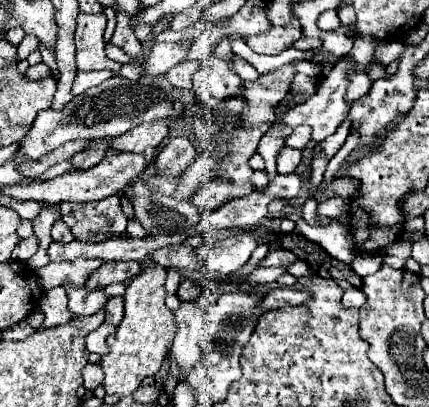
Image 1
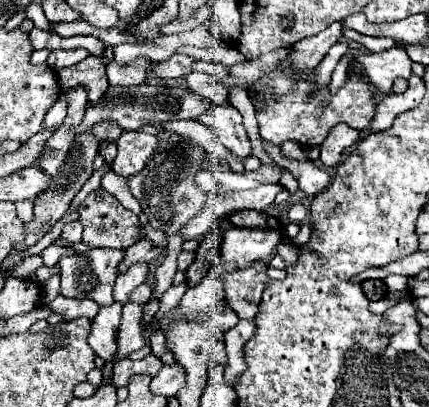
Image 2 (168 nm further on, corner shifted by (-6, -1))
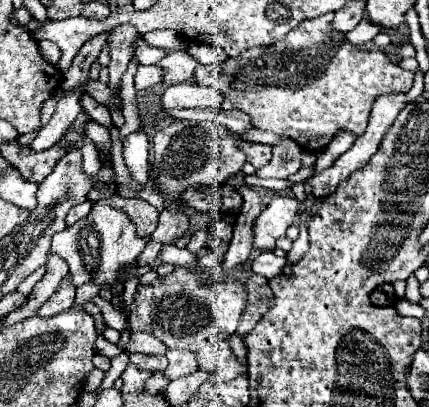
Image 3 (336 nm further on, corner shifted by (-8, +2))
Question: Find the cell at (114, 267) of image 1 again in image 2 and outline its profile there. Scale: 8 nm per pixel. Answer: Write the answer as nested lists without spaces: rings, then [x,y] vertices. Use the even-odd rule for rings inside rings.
[[[140,239],[138,243],[134,243],[132,247],[128,247],[126,249],[126,257],[124,257],[124,261],[120,263],[120,271],[124,273],[130,265],[134,265],[134,263],[138,263],[138,261],[148,261],[148,263],[154,263],[160,255],[162,255],[162,247],[156,247],[150,239]]]

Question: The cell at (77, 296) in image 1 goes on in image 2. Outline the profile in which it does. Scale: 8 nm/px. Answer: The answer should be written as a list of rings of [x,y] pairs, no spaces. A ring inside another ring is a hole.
[[[58,237],[54,241],[54,245],[64,245],[64,247],[72,247],[76,253],[74,255],[64,255],[58,265],[60,265],[60,273],[62,273],[62,287],[60,287],[60,295],[62,297],[86,297],[96,301],[100,307],[104,305],[112,305],[114,297],[112,297],[112,289],[114,289],[114,281],[118,277],[118,263],[122,261],[124,251],[122,249],[88,249],[86,243],[66,243],[62,237]]]

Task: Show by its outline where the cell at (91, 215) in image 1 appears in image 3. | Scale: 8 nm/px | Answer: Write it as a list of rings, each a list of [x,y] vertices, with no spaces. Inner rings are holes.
[[[110,196],[110,198],[104,198],[100,202],[116,208],[116,210],[122,210],[132,220],[132,224],[136,226],[136,234],[142,236],[142,238],[150,236],[154,232],[156,224],[158,224],[158,210],[144,200]]]

